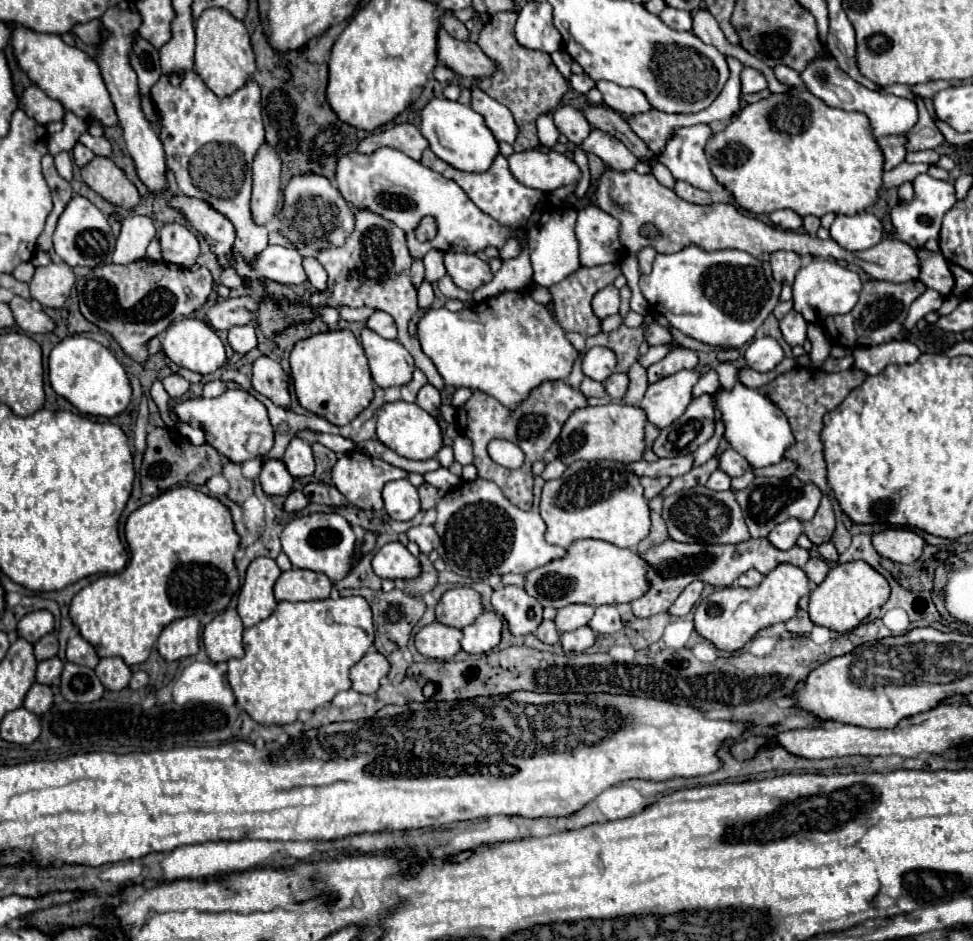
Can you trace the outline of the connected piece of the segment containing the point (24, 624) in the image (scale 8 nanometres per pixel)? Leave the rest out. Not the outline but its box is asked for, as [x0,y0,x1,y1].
[18,610,54,644]

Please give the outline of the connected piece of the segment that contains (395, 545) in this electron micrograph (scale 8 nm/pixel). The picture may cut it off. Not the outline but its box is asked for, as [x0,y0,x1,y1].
[372,542,420,580]

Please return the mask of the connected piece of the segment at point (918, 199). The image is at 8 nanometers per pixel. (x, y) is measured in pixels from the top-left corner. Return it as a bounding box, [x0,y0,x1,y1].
[886,174,956,248]

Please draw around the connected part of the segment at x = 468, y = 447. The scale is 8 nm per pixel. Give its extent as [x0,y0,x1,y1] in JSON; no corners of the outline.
[452,434,474,466]

